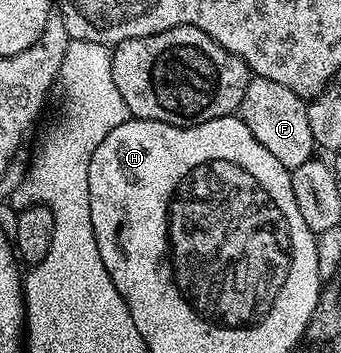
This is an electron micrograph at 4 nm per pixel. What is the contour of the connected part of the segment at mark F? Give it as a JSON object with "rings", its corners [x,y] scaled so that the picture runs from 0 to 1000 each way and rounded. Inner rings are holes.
{"rings":[[[733,218],[724,258],[716,261],[695,312],[760,408],[771,408],[771,419],[839,479],[856,482],[921,445],[918,425],[924,428],[930,411],[900,337],[903,292],[856,261],[853,249],[777,218]]]}

